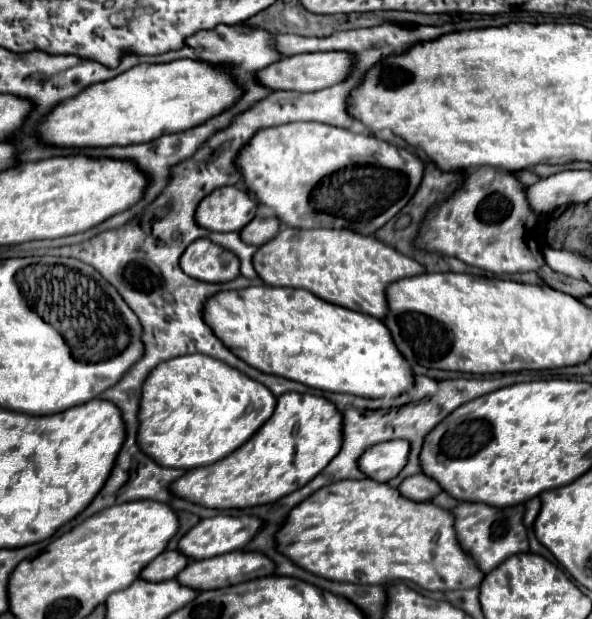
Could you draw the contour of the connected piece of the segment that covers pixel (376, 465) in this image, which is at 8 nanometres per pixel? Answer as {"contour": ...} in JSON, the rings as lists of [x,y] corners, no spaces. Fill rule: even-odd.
{"contour":[[[404,440],[374,444],[362,452],[362,456],[358,458],[358,468],[376,482],[388,482],[404,468],[408,450],[410,446]]]}

